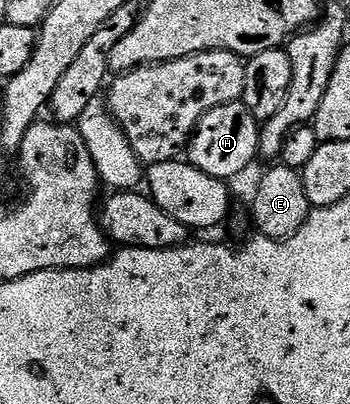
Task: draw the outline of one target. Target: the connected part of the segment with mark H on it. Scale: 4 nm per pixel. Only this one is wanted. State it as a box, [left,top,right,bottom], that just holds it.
[186,102,261,182]

